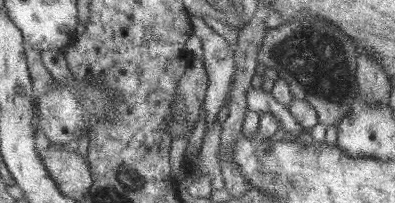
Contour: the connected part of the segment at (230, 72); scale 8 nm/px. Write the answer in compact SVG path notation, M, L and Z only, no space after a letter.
M191 17L194 35L202 41L203 59L207 73L209 74L209 89L205 98L205 108L207 110L207 124L212 126L218 120L218 114L224 106L224 100L232 89L234 76L233 44L229 44L218 32L214 32L202 17Z

